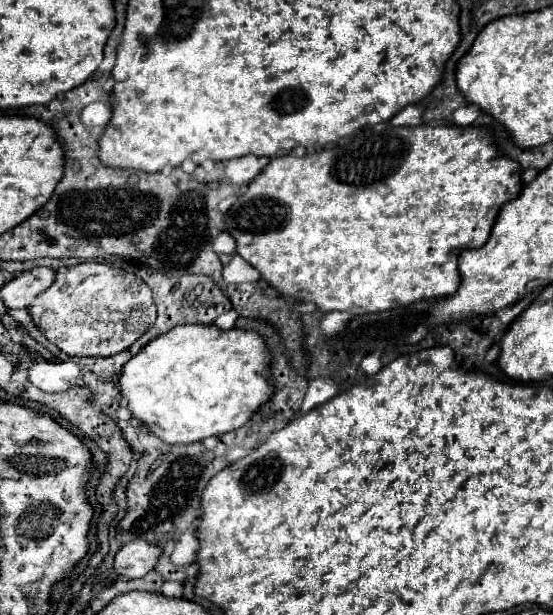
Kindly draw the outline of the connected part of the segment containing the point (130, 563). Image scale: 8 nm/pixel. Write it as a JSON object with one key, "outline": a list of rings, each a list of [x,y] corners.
{"outline":[[[139,539],[125,543],[113,561],[113,569],[123,579],[139,579],[147,575],[161,555],[161,547],[153,547],[151,543],[141,543]]]}

